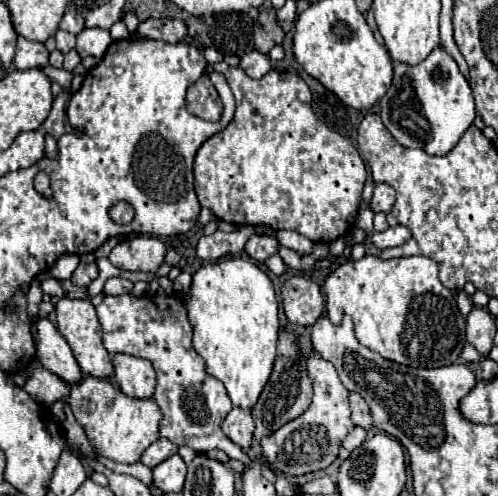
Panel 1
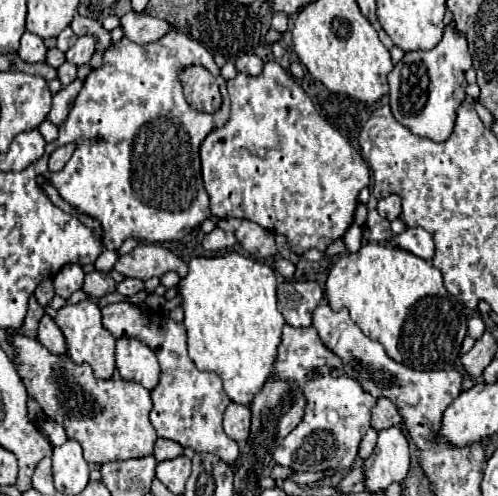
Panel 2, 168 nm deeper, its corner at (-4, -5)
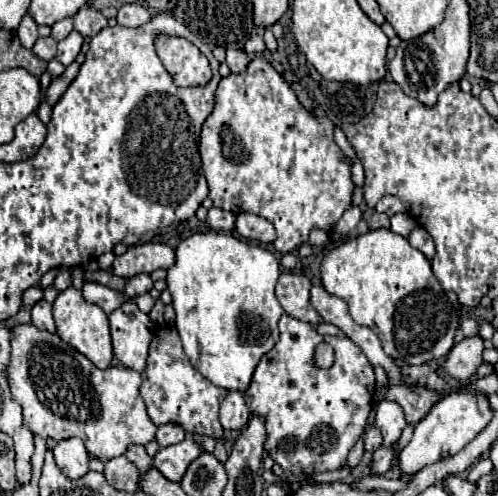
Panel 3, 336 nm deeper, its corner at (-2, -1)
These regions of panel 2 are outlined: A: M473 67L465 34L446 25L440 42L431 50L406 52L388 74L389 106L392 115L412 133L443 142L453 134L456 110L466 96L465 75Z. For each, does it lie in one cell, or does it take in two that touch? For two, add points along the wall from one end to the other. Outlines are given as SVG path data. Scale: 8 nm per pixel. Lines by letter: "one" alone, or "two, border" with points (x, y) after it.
A: one

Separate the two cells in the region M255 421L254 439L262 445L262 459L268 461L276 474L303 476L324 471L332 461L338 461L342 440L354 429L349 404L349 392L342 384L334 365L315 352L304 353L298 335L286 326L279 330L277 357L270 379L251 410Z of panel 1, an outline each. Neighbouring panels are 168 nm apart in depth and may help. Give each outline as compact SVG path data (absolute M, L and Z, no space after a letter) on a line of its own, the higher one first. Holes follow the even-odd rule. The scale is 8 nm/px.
M286 326L282 327L279 330L277 357L270 379L266 382L260 398L251 410L255 421L255 441L275 433L278 428L282 428L282 425L302 415L310 406L314 395L314 382L307 368L307 360L308 356L298 341L298 335Z
M315 352L307 354L307 368L314 382L310 406L298 418L288 421L275 433L257 441L262 445L262 459L268 461L276 474L303 476L324 471L332 461L338 461L342 440L354 429L349 404L349 392L342 384L334 365Z

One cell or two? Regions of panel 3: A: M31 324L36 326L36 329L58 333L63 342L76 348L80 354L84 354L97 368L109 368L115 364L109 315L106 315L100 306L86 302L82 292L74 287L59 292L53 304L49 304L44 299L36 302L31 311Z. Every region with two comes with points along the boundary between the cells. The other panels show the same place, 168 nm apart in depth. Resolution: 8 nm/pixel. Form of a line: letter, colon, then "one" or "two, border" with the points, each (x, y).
A: two, border (52, 304), (52, 317), (57, 332)

